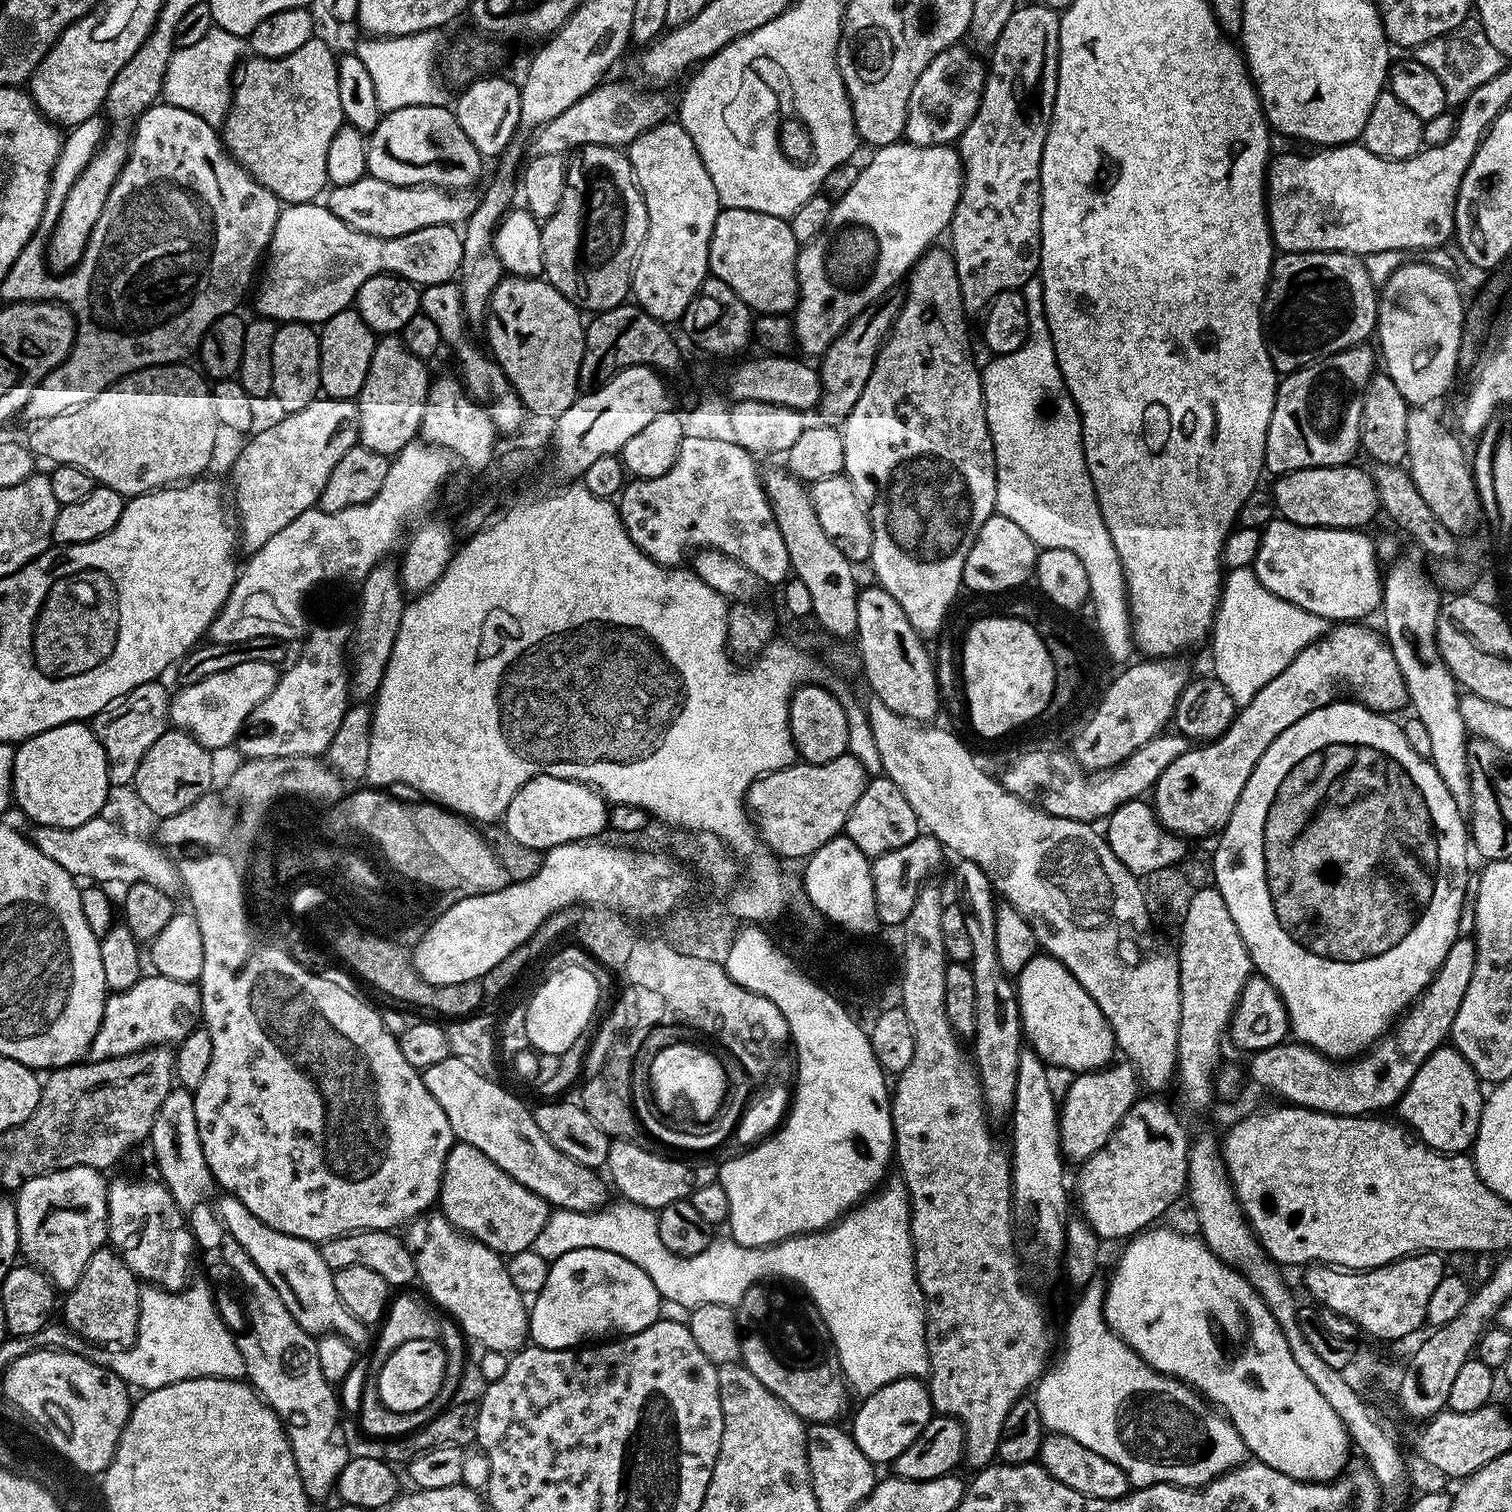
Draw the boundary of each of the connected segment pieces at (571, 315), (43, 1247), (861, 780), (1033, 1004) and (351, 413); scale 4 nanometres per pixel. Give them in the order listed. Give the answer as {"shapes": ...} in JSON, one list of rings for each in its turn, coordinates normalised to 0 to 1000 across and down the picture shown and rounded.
{"shapes":[[[[337,182],[324,197],[321,215],[325,235],[351,274],[367,276],[381,265],[388,216],[383,208],[381,202],[360,184]]],[[[57,771],[38,772],[16,781],[15,784],[10,789],[11,810],[13,817],[13,827],[15,833],[29,842],[35,852],[40,855],[44,856],[49,851],[52,851],[57,840],[57,835],[60,835],[63,827],[69,825],[71,819],[72,781],[69,780],[69,778],[70,778],[68,774]]],[[[559,499],[543,505],[524,504],[519,508],[502,513],[495,521],[493,532],[501,543],[502,550],[504,551],[507,560],[519,569],[521,569],[520,568],[531,569],[537,566],[538,562],[541,562],[541,560],[546,560],[546,557],[549,557],[549,554],[558,551],[560,541],[562,538],[562,536],[565,536],[565,530],[567,530],[567,528],[570,528],[570,522],[573,520],[575,515],[575,509],[570,507],[570,504],[565,499]]],[[[692,631],[683,632],[681,636],[673,644],[672,660],[675,664],[675,682],[681,692],[688,699],[694,706],[704,706],[709,710],[722,709],[732,706],[738,697],[736,681],[733,679],[728,667],[717,653],[713,649],[701,635]]],[[[210,263],[205,266],[205,269],[200,269],[200,271],[185,276],[186,278],[183,280],[173,284],[172,286],[170,285],[164,290],[167,291],[162,292],[161,297],[157,300],[156,305],[153,307],[153,328],[156,330],[155,341],[157,345],[157,360],[164,366],[176,361],[176,358],[179,358],[179,356],[181,356],[184,351],[192,348],[192,345],[194,345],[197,340],[211,334],[213,324],[216,324],[216,319],[218,317],[218,311],[224,308],[224,305],[229,301],[229,298],[236,296],[238,290],[235,264]]]]}

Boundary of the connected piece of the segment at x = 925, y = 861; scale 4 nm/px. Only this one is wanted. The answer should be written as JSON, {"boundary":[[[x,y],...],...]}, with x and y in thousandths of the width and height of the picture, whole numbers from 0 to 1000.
{"boundary":[[[609,552],[604,554],[604,557],[599,557],[599,560],[594,562],[589,562],[577,569],[578,594],[583,612],[597,612],[599,604],[602,604],[602,599],[604,598],[604,594],[607,594],[609,587],[614,584],[616,579],[621,575],[624,566],[626,567],[624,559],[616,553]]]}

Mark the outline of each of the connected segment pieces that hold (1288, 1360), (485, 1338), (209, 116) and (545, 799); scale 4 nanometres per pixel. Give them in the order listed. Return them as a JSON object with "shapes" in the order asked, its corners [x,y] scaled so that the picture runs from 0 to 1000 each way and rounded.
{"shapes":[[[[762,811],[759,813],[748,818],[743,823],[743,829],[738,833],[738,839],[731,847],[730,853],[730,874],[735,878],[737,884],[744,886],[749,892],[751,894],[760,902],[764,907],[769,908],[769,910],[774,910],[776,913],[782,913],[787,918],[791,919],[800,929],[804,930],[809,936],[812,937],[812,940],[819,946],[821,951],[823,958],[828,960],[833,966],[833,968],[840,970],[848,975],[851,975],[856,979],[864,979],[869,981],[878,981],[878,979],[884,978],[887,974],[892,970],[892,959],[893,960],[893,952],[890,943],[885,935],[882,935],[882,930],[872,922],[869,914],[861,909],[858,904],[858,901],[856,901],[856,896],[853,896],[853,890],[845,877],[843,874],[843,869],[835,861],[835,858],[827,851],[827,848],[823,844],[822,841],[816,839],[814,836],[810,836],[798,825],[793,817],[785,817],[783,815],[777,815],[775,812],[767,812],[768,811]]],[[[293,803],[286,804],[276,804],[269,812],[269,822],[274,832],[277,849],[280,849],[280,854],[304,876],[310,887],[315,886],[318,892],[343,894],[351,884],[351,868],[347,858],[337,848],[334,831],[313,817],[304,815]]],[[[141,17],[132,28],[122,32],[117,32],[110,44],[110,52],[107,62],[108,68],[126,73],[131,75],[134,81],[145,85],[151,77],[151,71],[153,69],[155,46],[159,42],[163,29],[159,24]]],[[[354,513],[340,525],[332,540],[336,553],[347,561],[362,562],[370,558],[389,557],[403,545],[403,532],[395,522],[368,513]]]]}

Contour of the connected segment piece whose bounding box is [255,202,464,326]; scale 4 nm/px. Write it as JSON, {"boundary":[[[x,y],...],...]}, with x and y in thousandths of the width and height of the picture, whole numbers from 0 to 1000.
{"boundary":[[[214,134],[191,135],[186,137],[185,144],[181,149],[176,171],[171,183],[169,193],[170,192],[169,204],[172,206],[170,207],[176,212],[212,216],[235,199],[235,193],[239,187],[242,187],[242,184],[257,180],[281,190],[300,186],[304,182],[306,174],[307,159],[301,149],[282,149],[270,155],[254,158],[233,151],[229,147],[226,147],[226,145],[222,144]]]}

